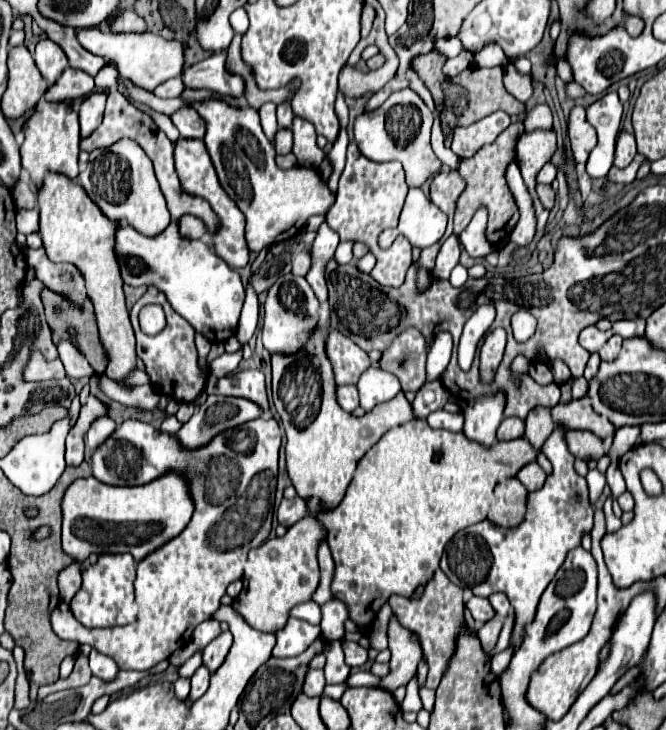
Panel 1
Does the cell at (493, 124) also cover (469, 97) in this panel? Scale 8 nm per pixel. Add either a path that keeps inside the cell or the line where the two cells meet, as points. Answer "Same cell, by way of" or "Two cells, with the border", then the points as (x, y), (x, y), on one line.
Two cells, with the border (451, 148), (452, 138), (450, 134), (455, 126), (469, 127), (480, 121), (480, 119), (499, 110), (511, 116)

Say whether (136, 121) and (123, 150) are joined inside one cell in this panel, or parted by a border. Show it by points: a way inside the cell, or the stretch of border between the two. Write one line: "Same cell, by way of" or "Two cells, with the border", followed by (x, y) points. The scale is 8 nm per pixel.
Two cells, with the border (90, 153), (96, 149), (109, 147), (111, 144), (117, 143), (122, 139), (131, 139), (134, 143), (140, 145), (144, 153), (152, 160), (155, 174)

